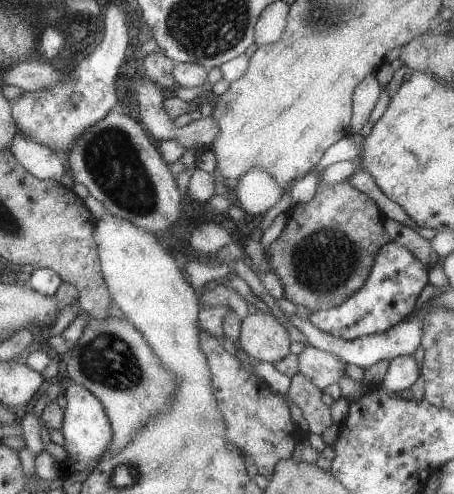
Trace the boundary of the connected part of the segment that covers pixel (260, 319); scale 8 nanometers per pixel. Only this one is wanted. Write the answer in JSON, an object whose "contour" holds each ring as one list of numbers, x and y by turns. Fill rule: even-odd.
{"contour":[[247,313,242,319,237,344,256,361,277,363,289,353,287,329,269,313]]}

